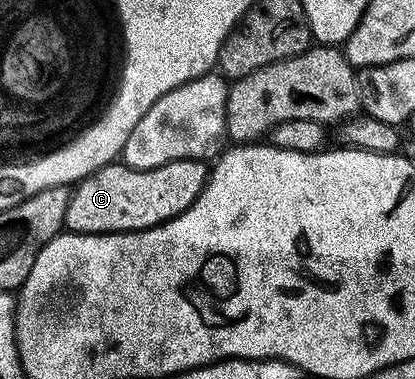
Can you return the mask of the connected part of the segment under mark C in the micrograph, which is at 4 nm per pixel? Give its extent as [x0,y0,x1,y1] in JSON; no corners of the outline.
[64,159,209,235]

